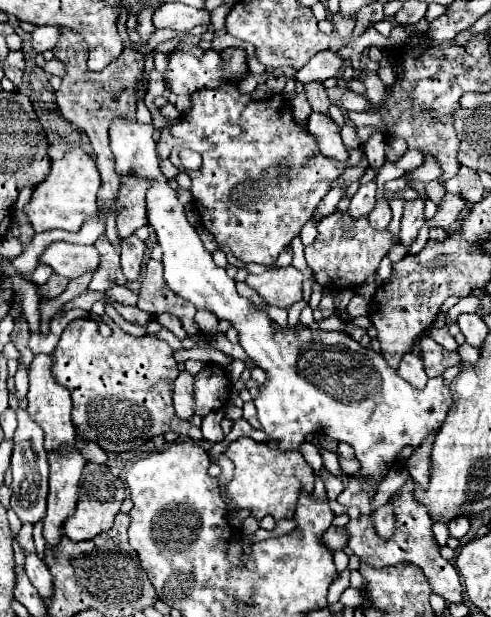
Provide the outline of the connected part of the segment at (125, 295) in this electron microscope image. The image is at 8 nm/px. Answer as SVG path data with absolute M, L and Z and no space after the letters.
M112 287L106 291L106 297L110 297L116 303L122 303L122 305L136 305L136 301L138 301L138 297L128 287Z

